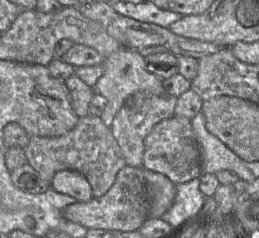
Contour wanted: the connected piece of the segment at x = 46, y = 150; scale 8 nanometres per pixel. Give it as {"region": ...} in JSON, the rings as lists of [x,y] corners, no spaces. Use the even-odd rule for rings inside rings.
{"region":[[[92,115],[80,118],[77,125],[63,136],[31,137],[24,151],[27,163],[37,171],[49,187],[57,172],[76,171],[90,183],[94,198],[106,194],[114,184],[118,172],[126,166],[122,151],[111,129],[100,117]]]}

